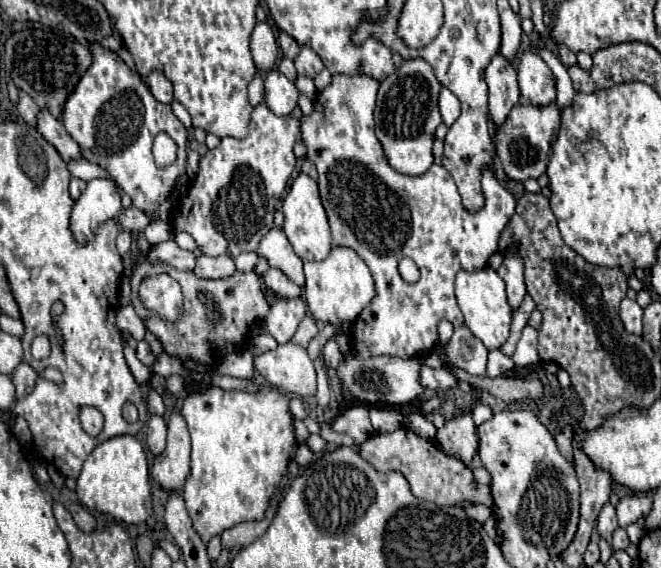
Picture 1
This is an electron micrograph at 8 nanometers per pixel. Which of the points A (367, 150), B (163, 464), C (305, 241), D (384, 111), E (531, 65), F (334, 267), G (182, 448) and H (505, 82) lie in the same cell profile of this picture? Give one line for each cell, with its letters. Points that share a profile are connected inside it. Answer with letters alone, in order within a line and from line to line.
A
B G
C
D
E
F
H

